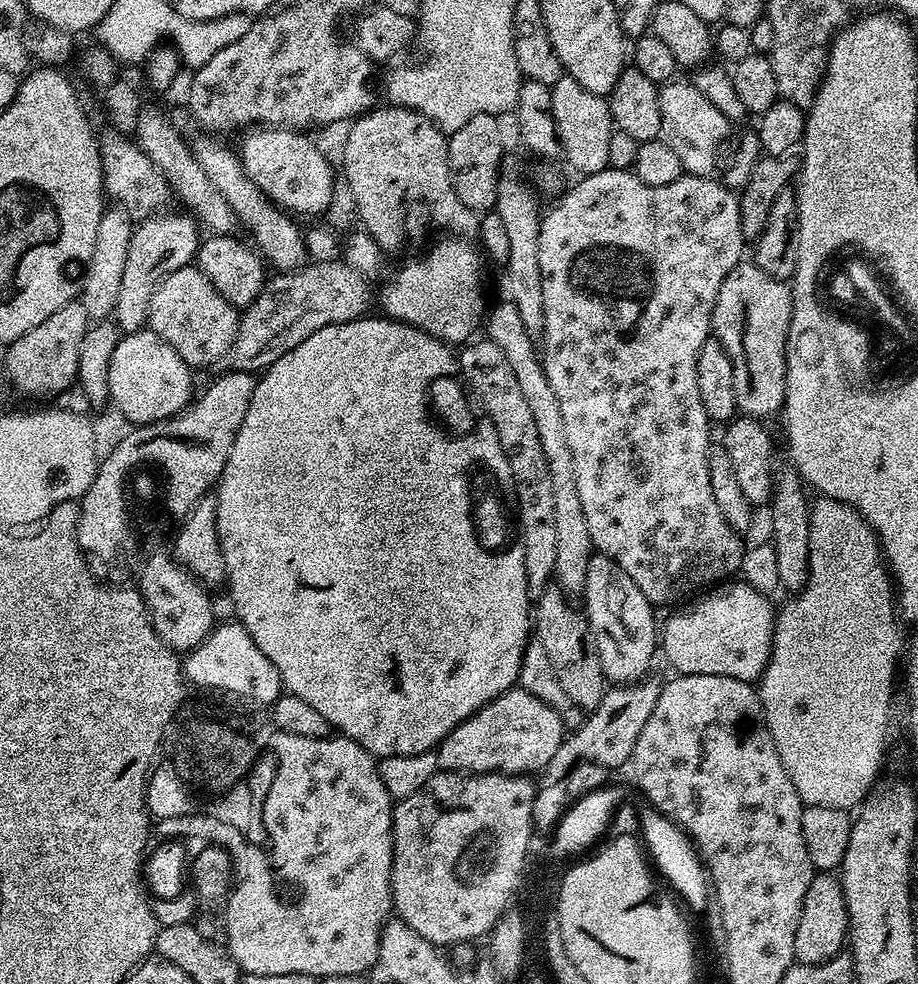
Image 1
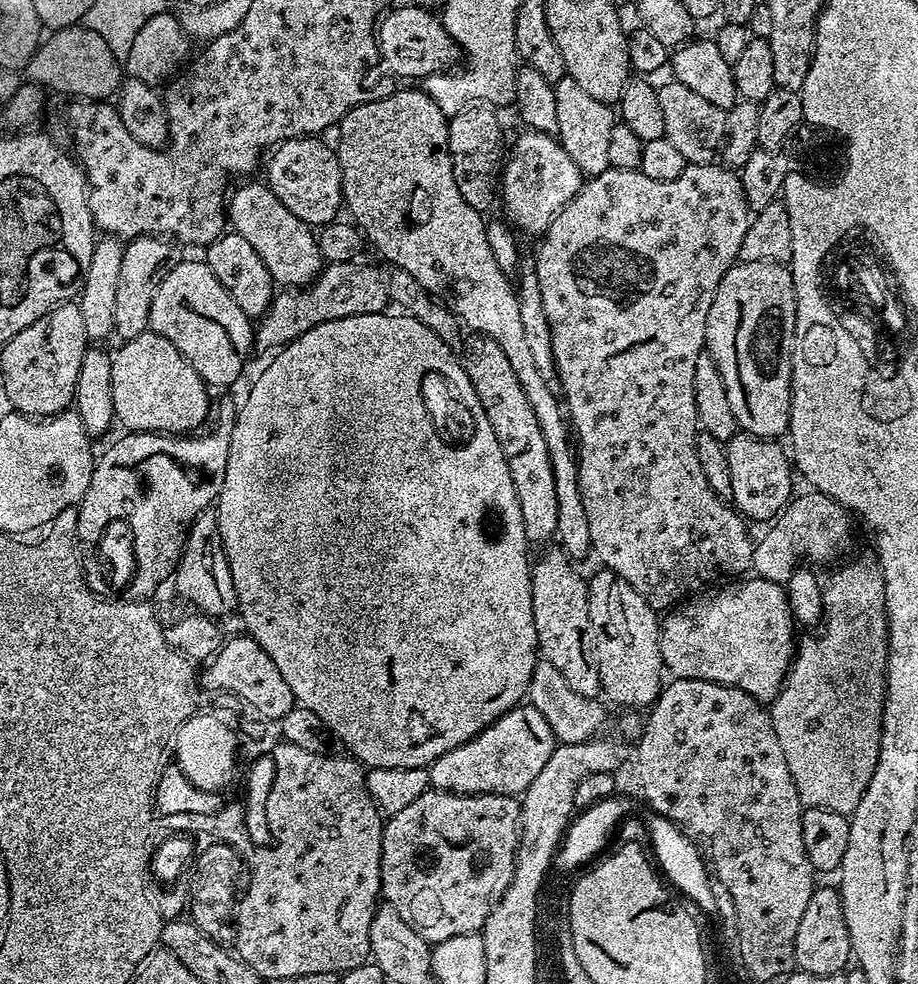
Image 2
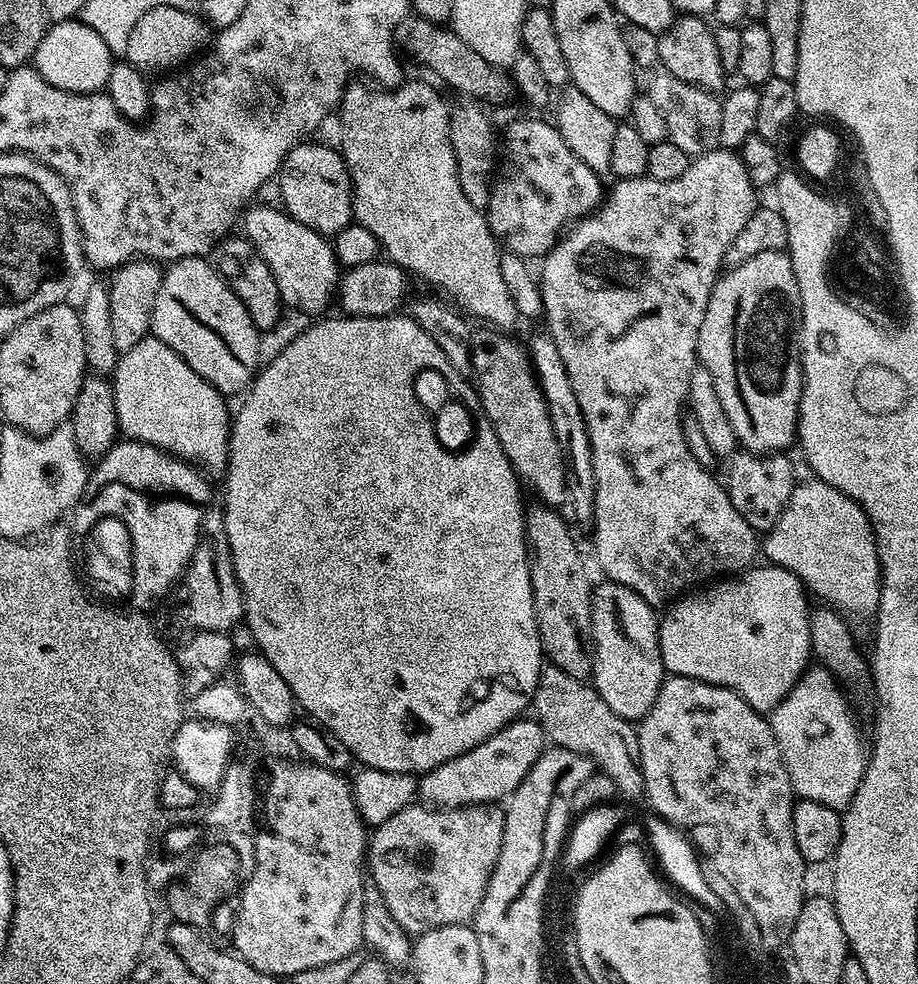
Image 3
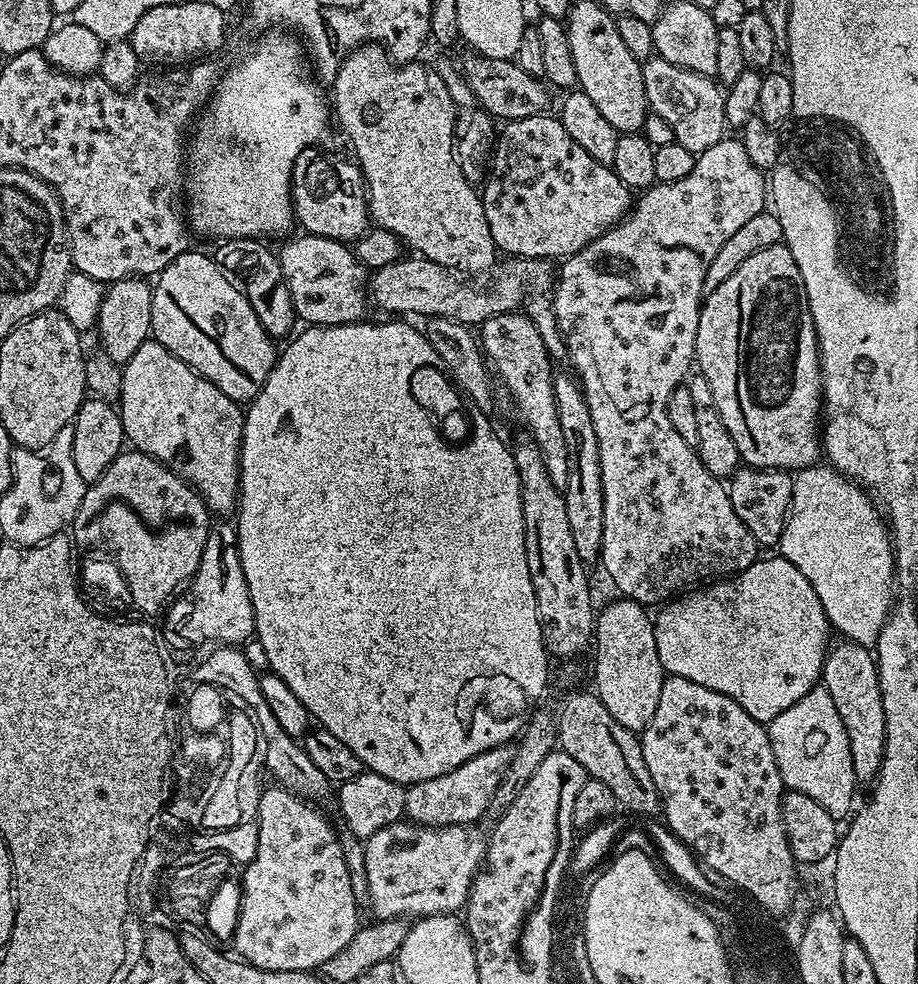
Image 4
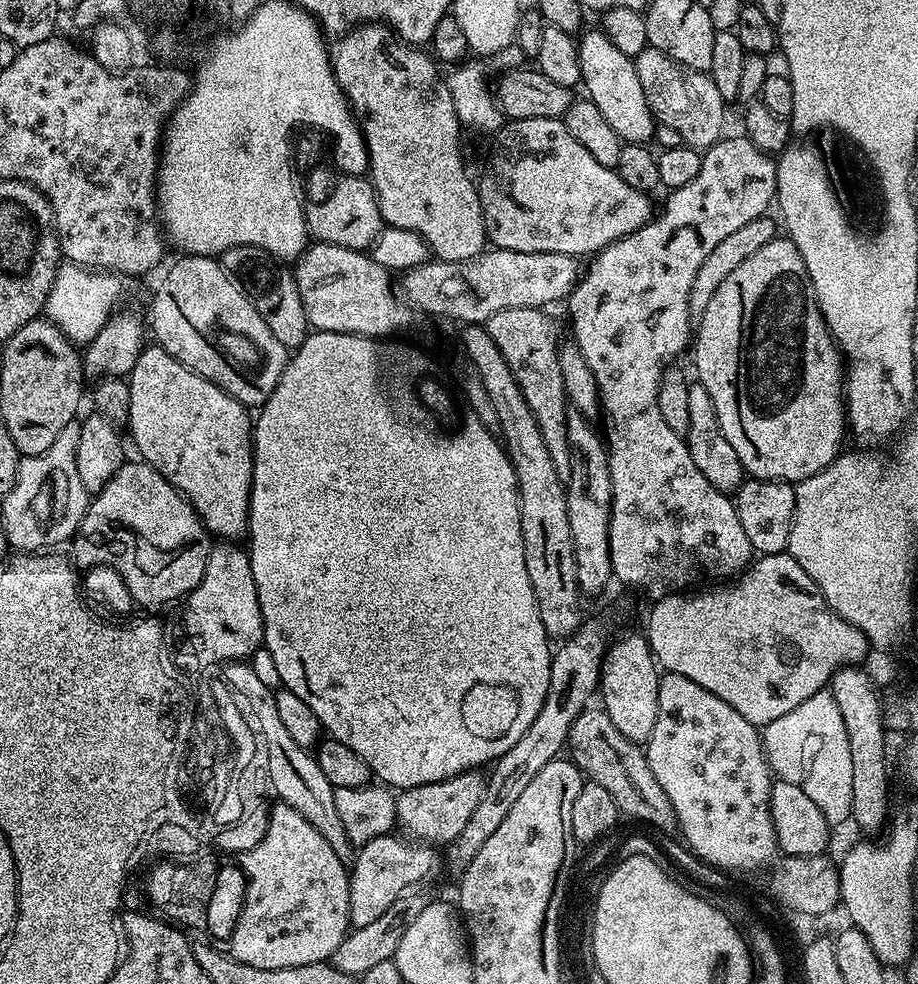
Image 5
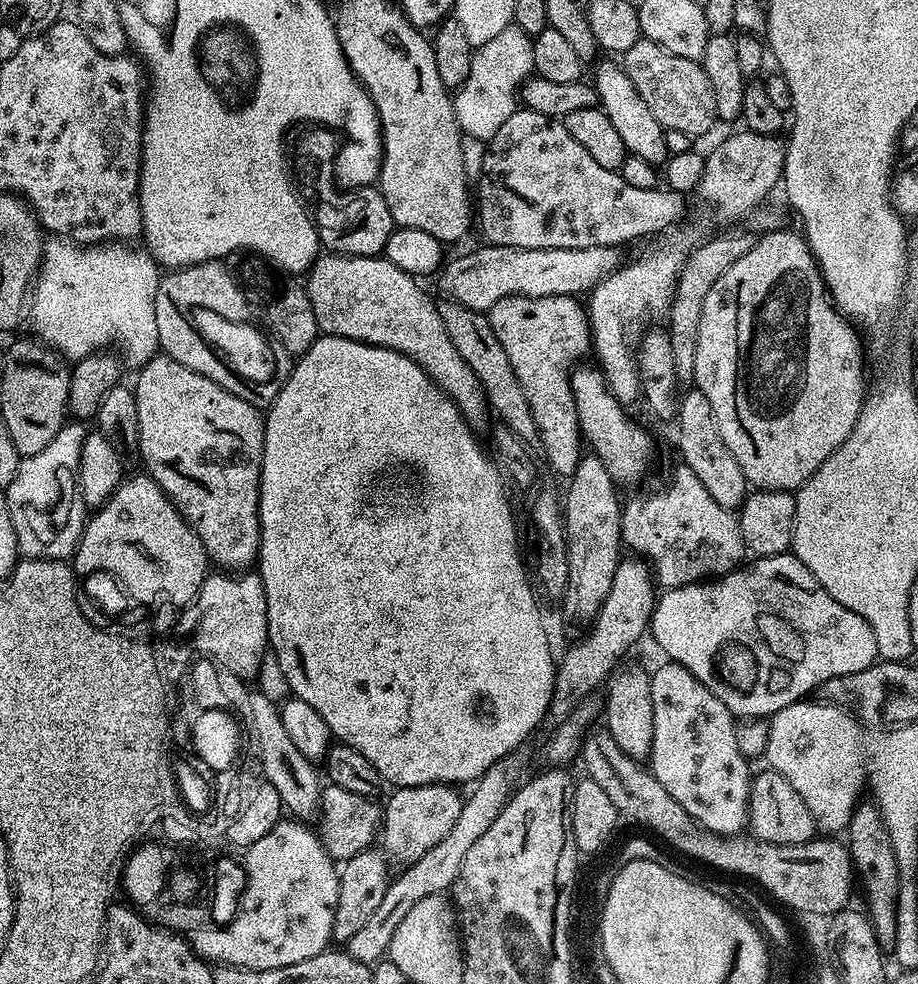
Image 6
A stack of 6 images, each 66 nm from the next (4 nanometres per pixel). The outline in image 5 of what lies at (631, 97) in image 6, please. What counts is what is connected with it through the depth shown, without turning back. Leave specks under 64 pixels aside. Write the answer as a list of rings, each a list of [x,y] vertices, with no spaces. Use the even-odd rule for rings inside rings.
[[[596,26],[586,32],[578,40],[578,62],[582,88],[588,91],[585,92],[587,99],[598,106],[607,124],[612,127],[614,134],[620,136],[621,141],[628,144],[648,144],[656,135],[658,121],[646,102],[635,59],[622,54],[622,50],[618,50],[618,46],[614,46],[614,42],[605,34],[603,27]]]

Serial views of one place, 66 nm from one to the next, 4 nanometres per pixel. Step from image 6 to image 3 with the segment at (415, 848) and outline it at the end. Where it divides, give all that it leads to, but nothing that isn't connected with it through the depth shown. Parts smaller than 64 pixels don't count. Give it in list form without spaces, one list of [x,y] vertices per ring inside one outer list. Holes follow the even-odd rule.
[[[535,719],[514,720],[486,742],[474,746],[474,750],[466,750],[466,754],[458,754],[458,758],[450,758],[450,762],[423,773],[418,780],[419,799],[437,810],[507,801],[544,751],[546,737]]]

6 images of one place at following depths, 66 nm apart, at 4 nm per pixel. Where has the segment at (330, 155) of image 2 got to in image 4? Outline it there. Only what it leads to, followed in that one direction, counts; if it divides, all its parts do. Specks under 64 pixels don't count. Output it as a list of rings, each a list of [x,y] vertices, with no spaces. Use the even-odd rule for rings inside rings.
[[[305,150],[292,167],[292,211],[297,225],[305,233],[355,242],[368,231],[368,190],[359,164],[340,156],[311,156]]]

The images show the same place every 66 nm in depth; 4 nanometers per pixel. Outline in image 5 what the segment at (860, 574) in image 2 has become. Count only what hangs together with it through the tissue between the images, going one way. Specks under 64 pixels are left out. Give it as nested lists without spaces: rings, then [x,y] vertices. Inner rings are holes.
[[[825,690],[814,694],[810,698],[806,698],[806,702],[802,702],[798,706],[794,706],[794,710],[790,710],[790,714],[782,714],[782,718],[774,718],[774,722],[763,725],[762,743],[764,745],[764,755],[768,757],[768,766],[779,779],[790,782],[794,786],[798,786],[801,790],[814,801],[814,806],[818,806],[818,810],[822,810],[822,814],[828,819],[829,825],[836,826],[843,820],[847,821],[852,814],[852,779],[850,778],[850,742],[846,738],[846,726],[842,723],[842,713],[838,710],[838,702],[834,702],[831,691]]]

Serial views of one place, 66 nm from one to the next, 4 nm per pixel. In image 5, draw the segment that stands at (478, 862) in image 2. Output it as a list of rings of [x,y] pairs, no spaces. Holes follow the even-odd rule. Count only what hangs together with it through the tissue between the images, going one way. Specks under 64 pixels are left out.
[[[396,834],[379,836],[370,842],[359,845],[356,863],[351,865],[348,877],[350,886],[348,918],[351,927],[370,926],[370,922],[374,922],[374,918],[382,918],[382,914],[386,914],[386,910],[390,910],[392,903],[407,893],[404,891],[411,884],[420,884],[423,880],[430,879],[440,864],[436,852],[437,849],[432,846],[410,846],[407,839]]]

